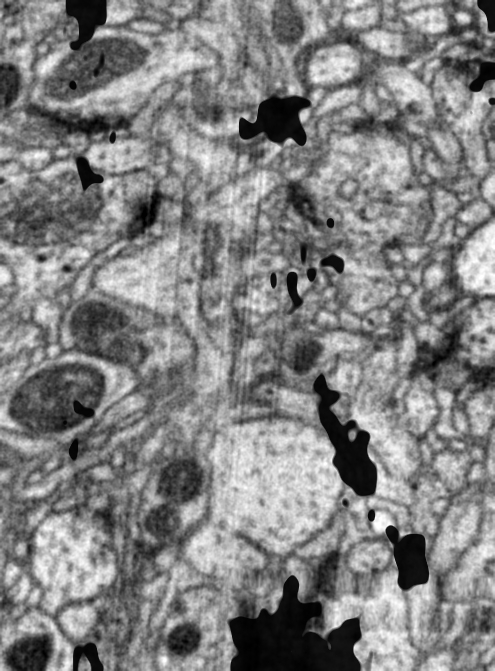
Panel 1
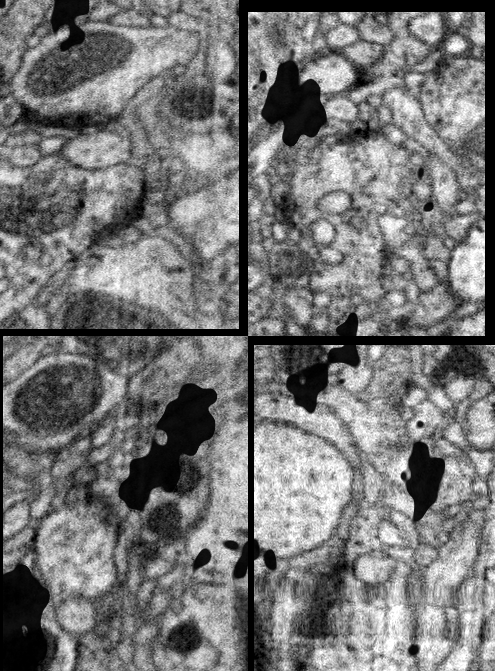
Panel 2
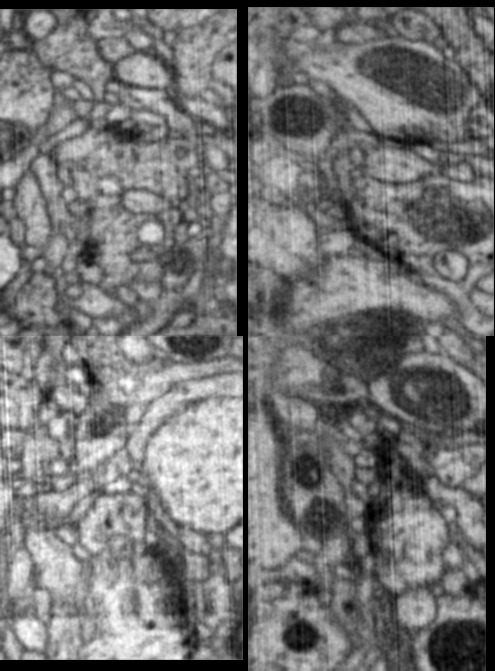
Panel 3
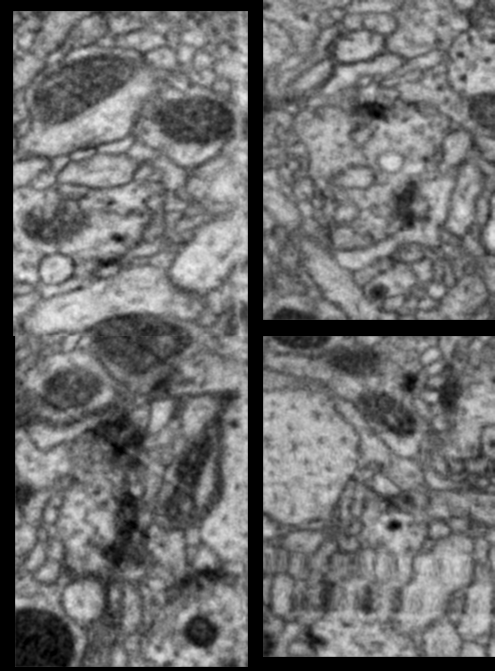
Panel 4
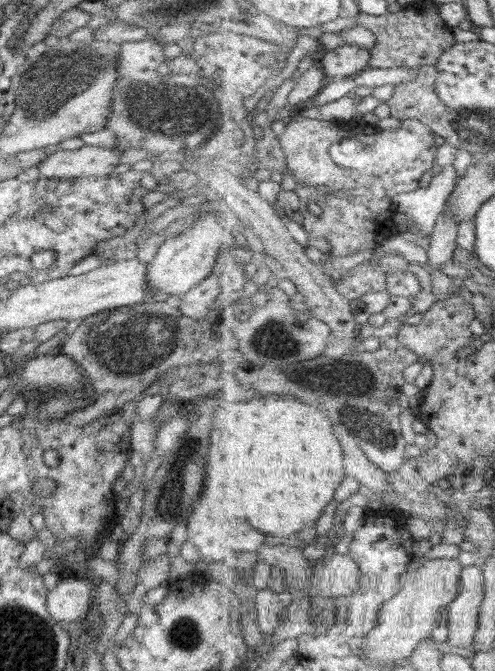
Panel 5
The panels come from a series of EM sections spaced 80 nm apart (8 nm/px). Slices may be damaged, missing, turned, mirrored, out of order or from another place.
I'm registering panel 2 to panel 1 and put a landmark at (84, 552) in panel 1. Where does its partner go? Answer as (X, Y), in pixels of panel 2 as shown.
(87, 552)

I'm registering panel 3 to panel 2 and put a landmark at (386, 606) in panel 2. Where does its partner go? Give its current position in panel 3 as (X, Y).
(109, 586)

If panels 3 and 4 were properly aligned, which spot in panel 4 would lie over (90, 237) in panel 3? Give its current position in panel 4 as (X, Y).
(408, 212)

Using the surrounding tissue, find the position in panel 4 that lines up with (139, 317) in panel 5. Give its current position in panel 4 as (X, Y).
(151, 327)

